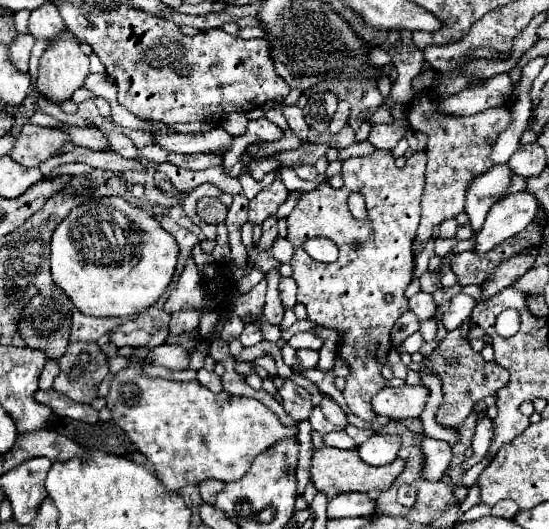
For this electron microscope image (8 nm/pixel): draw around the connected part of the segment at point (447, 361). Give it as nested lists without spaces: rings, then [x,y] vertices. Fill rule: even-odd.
[[[467,324],[451,330],[431,354],[431,362],[423,362],[423,368],[431,368],[443,380],[443,402],[437,410],[437,422],[443,426],[459,426],[469,416],[469,408],[473,408],[475,402],[483,400],[485,396],[493,396],[509,382],[509,374],[503,366],[483,360],[483,356],[469,346],[467,330]]]

